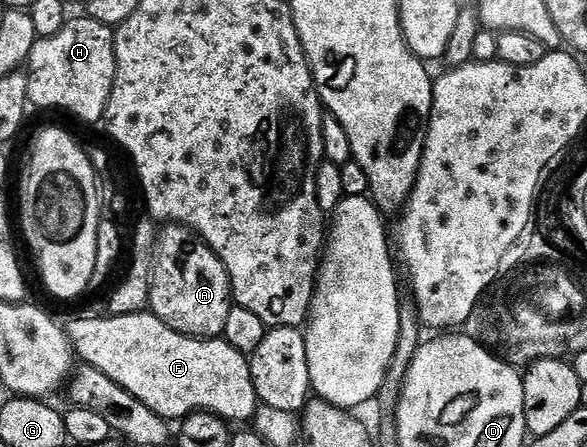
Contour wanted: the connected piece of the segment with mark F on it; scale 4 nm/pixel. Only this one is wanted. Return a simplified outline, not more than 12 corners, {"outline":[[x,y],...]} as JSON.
{"outline":[[150,310],[66,325],[164,420],[254,414],[250,359]]}

